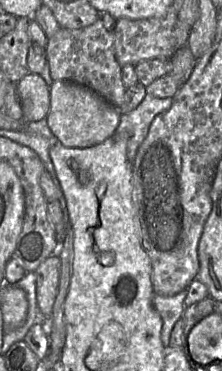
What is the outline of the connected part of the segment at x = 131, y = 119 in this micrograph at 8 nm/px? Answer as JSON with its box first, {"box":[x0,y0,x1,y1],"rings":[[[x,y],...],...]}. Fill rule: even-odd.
{"box":[114,93,172,164],"rings":[[[146,93],[135,109],[120,115],[118,127],[114,134],[127,141],[126,155],[131,164],[155,116],[166,112],[171,105],[172,98],[157,98]]]}

